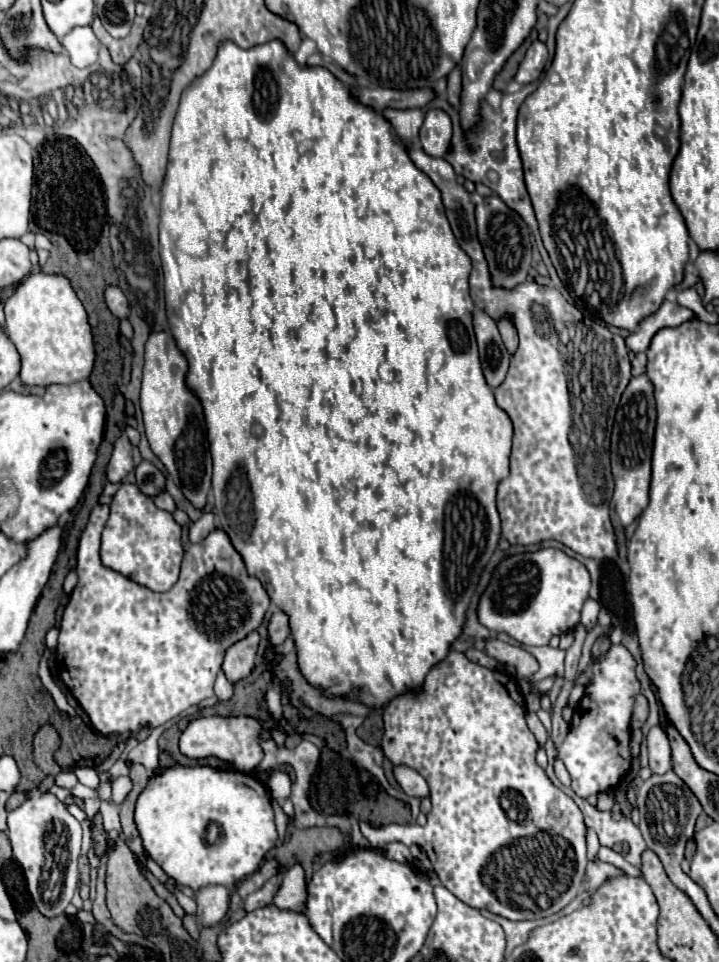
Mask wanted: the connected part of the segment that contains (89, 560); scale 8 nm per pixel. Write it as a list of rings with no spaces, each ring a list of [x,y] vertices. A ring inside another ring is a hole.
[[[96,505],[92,511],[90,511],[90,519],[88,519],[88,525],[86,529],[82,531],[82,537],[80,537],[80,545],[78,545],[78,565],[76,565],[76,573],[78,573],[78,585],[74,587],[74,591],[70,593],[70,601],[64,609],[64,615],[62,615],[62,623],[60,623],[60,637],[58,637],[58,647],[56,647],[56,667],[58,667],[58,675],[60,679],[64,681],[64,685],[72,691],[72,695],[76,697],[76,701],[80,703],[80,707],[86,711],[86,715],[90,717],[90,723],[92,727],[102,733],[102,735],[110,735],[110,733],[136,733],[140,731],[142,727],[160,727],[164,725],[166,721],[178,717],[182,711],[186,711],[188,707],[192,705],[198,705],[200,701],[208,699],[214,695],[214,681],[216,681],[216,675],[218,671],[222,669],[222,661],[224,661],[224,653],[230,645],[238,643],[240,639],[244,639],[248,633],[256,631],[262,621],[264,621],[264,615],[270,607],[270,597],[266,595],[266,589],[262,587],[262,583],[258,579],[254,579],[252,575],[246,573],[246,567],[242,563],[242,557],[238,555],[238,551],[234,551],[226,531],[222,529],[216,529],[212,531],[204,541],[196,543],[196,545],[188,545],[186,553],[184,553],[184,561],[182,561],[182,571],[180,571],[180,579],[178,583],[166,591],[166,593],[156,593],[156,591],[150,591],[148,587],[140,585],[140,583],[134,583],[132,579],[124,577],[122,573],[114,571],[114,569],[108,569],[102,565],[100,561],[100,535],[102,535],[102,529],[106,525],[106,519],[110,515],[110,507],[108,505]]]

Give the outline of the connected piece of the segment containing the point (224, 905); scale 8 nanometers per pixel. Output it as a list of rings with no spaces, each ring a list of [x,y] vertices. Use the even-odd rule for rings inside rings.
[[[222,885],[200,887],[196,891],[196,903],[198,903],[196,919],[200,921],[200,925],[208,927],[220,923],[228,911],[228,899],[230,899],[228,889]]]

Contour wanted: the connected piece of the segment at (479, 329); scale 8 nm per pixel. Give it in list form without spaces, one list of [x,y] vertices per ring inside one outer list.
[[[482,309],[474,311],[474,331],[476,331],[476,339],[478,339],[480,363],[482,363],[486,383],[494,389],[506,377],[510,355],[504,349],[496,321],[490,315],[486,315]]]

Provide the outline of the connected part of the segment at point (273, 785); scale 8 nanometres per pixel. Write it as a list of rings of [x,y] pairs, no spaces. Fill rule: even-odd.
[[[272,775],[266,785],[268,785],[272,797],[278,801],[282,801],[284,797],[290,795],[290,777],[288,775]]]

